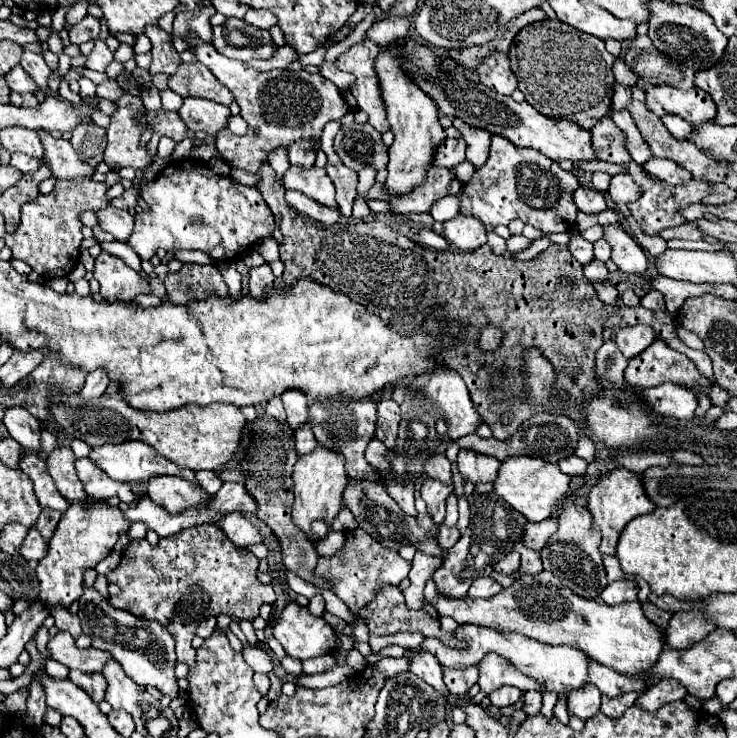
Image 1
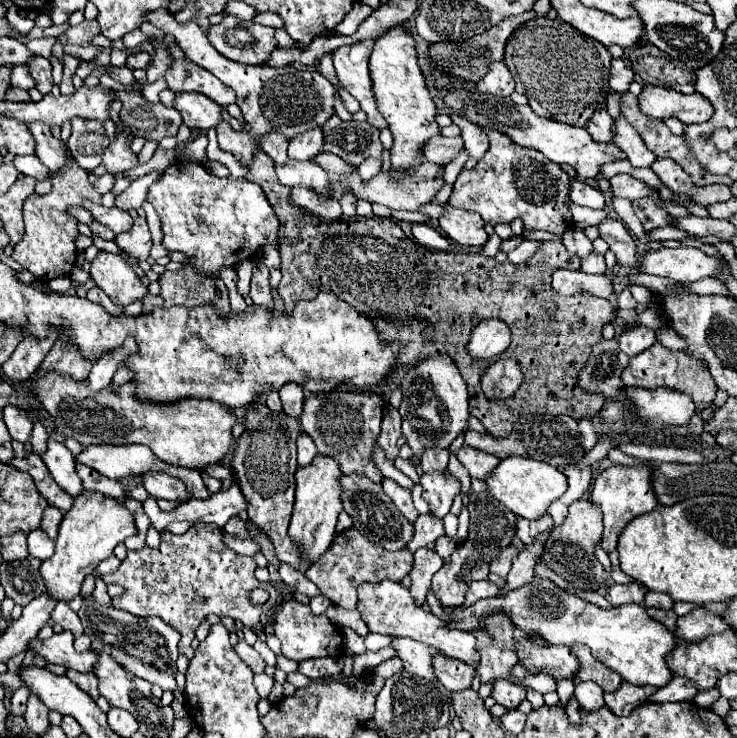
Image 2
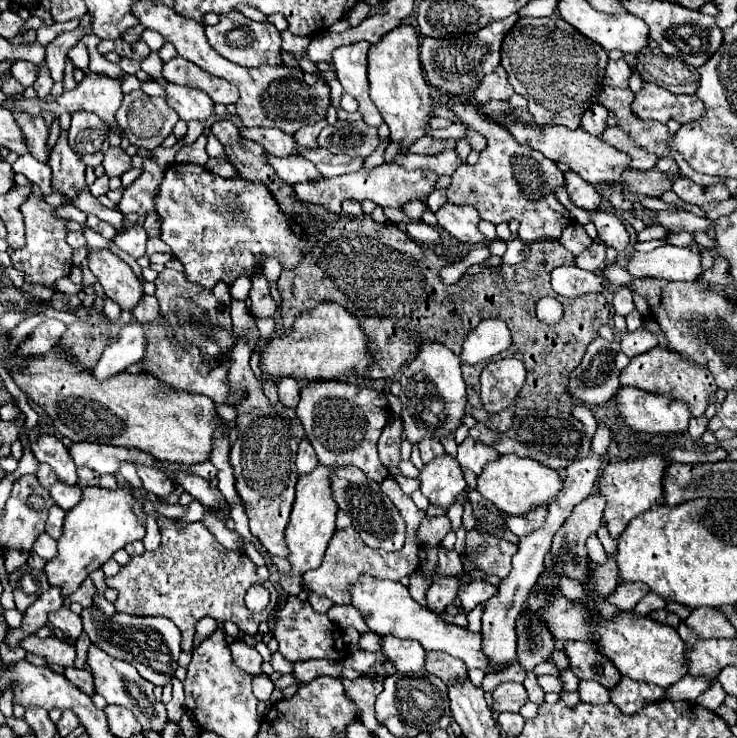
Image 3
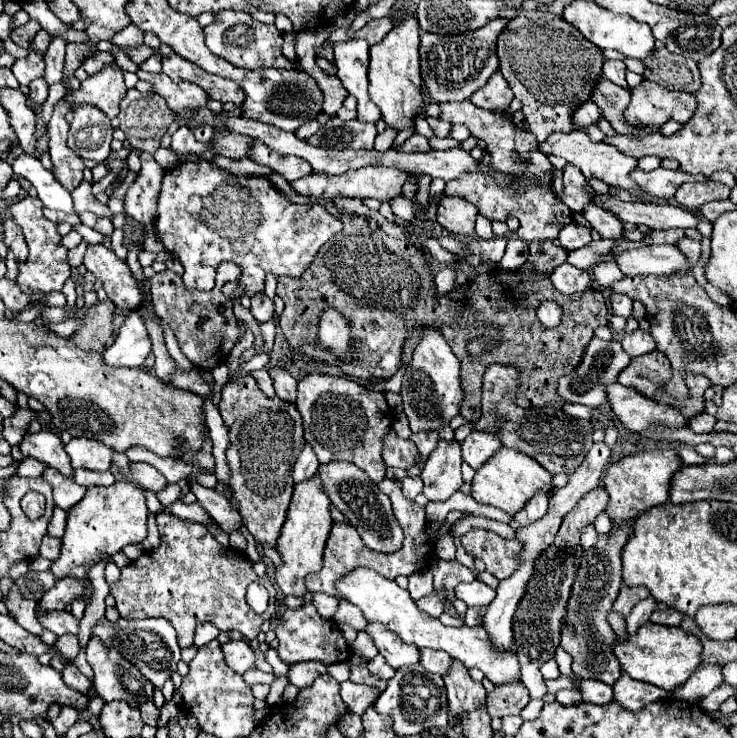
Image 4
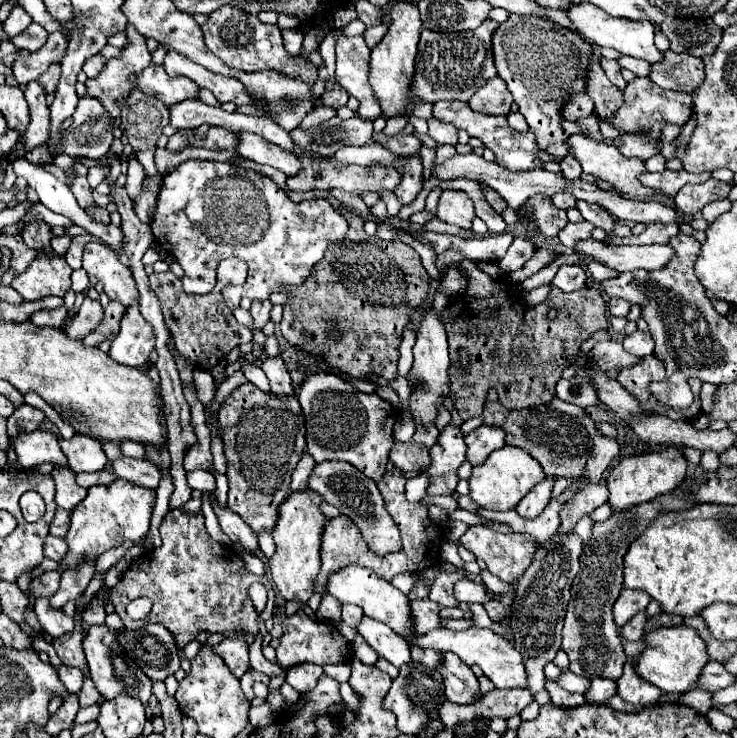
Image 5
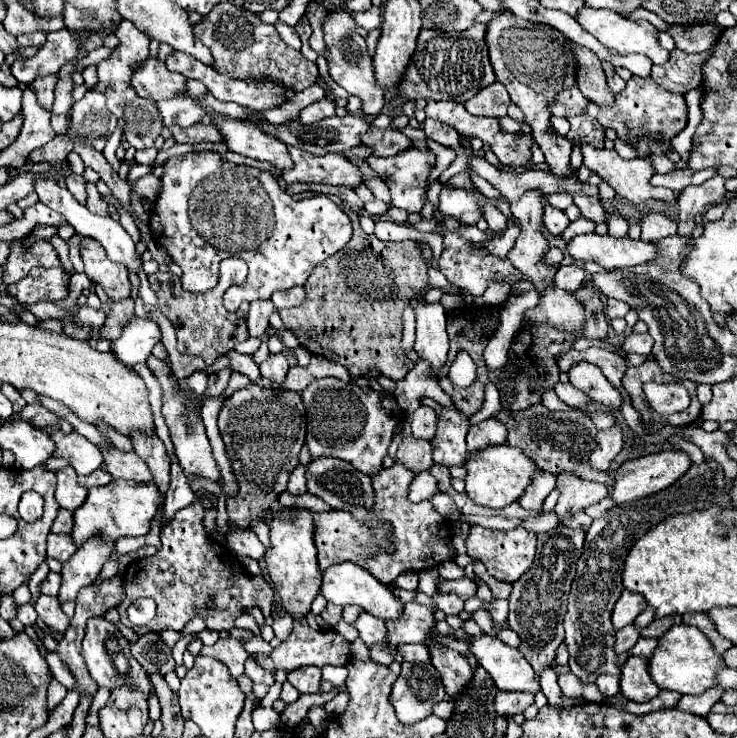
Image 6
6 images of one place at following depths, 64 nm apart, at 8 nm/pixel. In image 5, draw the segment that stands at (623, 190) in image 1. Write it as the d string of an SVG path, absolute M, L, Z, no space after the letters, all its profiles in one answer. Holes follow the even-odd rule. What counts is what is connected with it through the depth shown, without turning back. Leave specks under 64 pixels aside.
M666 170L662 174L644 174L640 176L640 180L644 182L644 186L656 188L666 196L676 196L678 190L686 184L700 184L706 182L712 174L710 172L702 172L702 174L690 174L686 170L674 172L674 170Z

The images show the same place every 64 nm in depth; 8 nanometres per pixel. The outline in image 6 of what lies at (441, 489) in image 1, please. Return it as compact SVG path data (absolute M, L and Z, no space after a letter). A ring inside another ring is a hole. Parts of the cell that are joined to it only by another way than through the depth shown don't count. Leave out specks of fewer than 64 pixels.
M442 406L442 412L437 416L437 430L432 446L433 460L436 464L454 466L464 464L468 456L466 448L466 432L470 428L470 418L462 414L458 408Z

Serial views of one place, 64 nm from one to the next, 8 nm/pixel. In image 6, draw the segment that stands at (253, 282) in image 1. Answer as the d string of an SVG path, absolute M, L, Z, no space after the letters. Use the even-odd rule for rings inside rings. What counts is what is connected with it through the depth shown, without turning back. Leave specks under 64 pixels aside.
M256 300L250 304L250 312L246 316L246 322L248 322L248 336L250 338L260 338L266 328L270 326L270 316L274 312L274 304L272 300Z

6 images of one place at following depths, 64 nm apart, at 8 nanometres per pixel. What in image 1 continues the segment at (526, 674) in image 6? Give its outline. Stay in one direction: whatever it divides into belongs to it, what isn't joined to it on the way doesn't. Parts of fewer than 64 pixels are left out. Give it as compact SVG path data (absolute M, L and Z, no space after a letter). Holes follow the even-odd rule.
M386 584L382 590L378 590L378 596L360 610L360 618L368 624L370 632L378 634L378 636L396 634L396 632L418 632L424 638L440 640L448 648L466 648L466 644L462 640L458 640L452 632L444 632L440 628L440 620L438 618L428 616L424 610L410 610L406 606L406 598L404 598L404 594L402 594L402 590L398 586L388 586Z

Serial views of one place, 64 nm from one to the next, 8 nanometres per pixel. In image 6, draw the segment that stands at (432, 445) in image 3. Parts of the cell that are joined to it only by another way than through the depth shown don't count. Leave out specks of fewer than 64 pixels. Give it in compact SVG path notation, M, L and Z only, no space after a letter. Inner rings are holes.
M420 406L412 416L410 416L410 428L416 438L432 440L432 434L436 432L436 412L434 408Z

